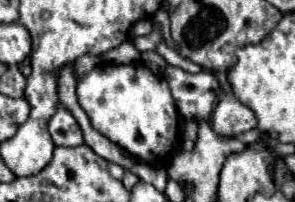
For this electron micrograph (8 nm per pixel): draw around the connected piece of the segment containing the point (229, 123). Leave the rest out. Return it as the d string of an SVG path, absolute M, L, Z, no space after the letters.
M231 91L223 95L219 105L215 107L215 115L211 117L211 127L217 135L233 137L243 131L257 127L255 113L243 105Z

